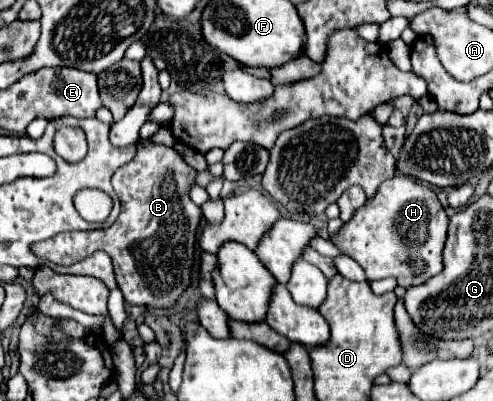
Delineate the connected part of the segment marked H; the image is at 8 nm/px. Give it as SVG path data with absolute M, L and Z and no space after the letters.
M395 175L381 183L375 197L367 199L329 239L343 255L361 265L367 281L395 277L401 287L411 287L425 283L443 269L441 251L447 237L447 223L449 217L427 183L407 179L407 175Z

